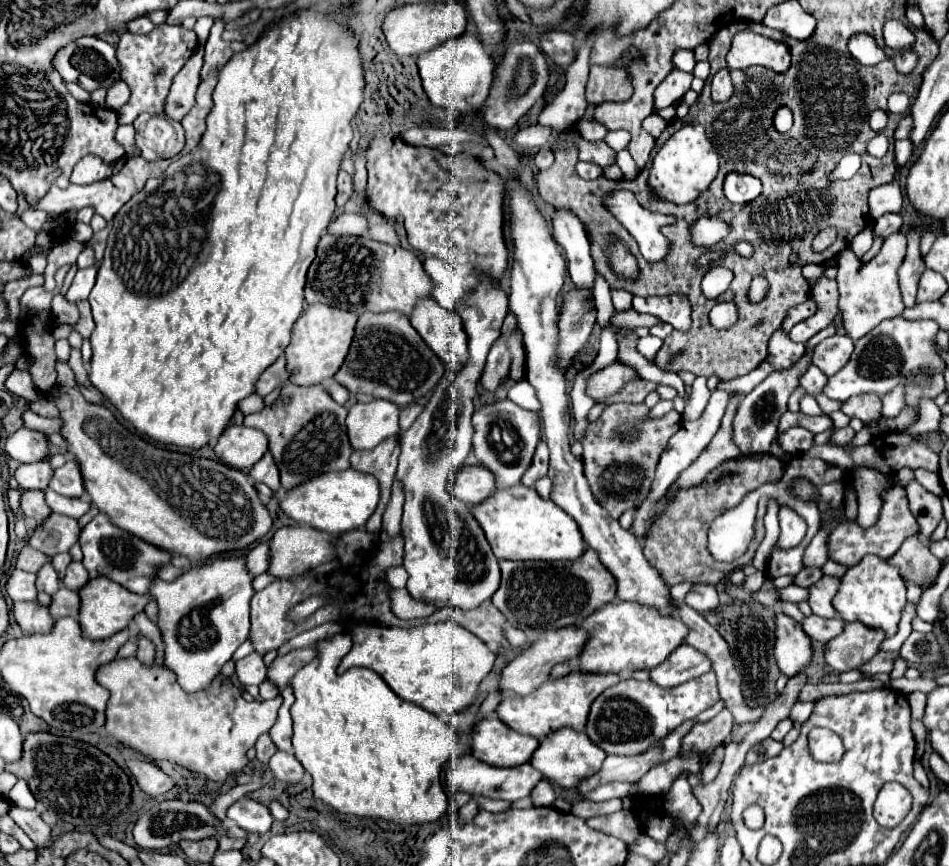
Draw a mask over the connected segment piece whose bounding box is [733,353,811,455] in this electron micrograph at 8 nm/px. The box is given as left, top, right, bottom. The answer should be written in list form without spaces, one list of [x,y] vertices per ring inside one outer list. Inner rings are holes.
[[[805,353],[797,363],[793,363],[789,369],[783,371],[773,371],[763,383],[759,383],[749,395],[743,397],[739,403],[739,411],[733,419],[733,435],[735,435],[735,445],[741,449],[743,455],[751,453],[767,453],[775,435],[777,435],[777,423],[779,417],[787,411],[787,399],[789,395],[799,387],[799,375],[807,371],[811,365],[811,353]]]

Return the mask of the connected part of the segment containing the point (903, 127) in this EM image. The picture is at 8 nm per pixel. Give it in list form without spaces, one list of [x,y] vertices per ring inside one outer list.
[[[910,115],[905,116],[898,124],[897,129],[894,133],[896,140],[903,140],[909,138],[909,133],[913,127],[913,120]]]

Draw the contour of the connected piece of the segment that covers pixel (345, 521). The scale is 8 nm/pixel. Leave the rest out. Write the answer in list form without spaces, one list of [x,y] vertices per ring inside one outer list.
[[[347,469],[339,473],[325,473],[315,479],[309,479],[307,483],[291,489],[287,497],[283,497],[281,509],[295,519],[299,525],[309,525],[319,531],[327,531],[331,535],[343,535],[347,531],[365,527],[367,519],[373,515],[377,503],[379,503],[379,481],[367,473]]]

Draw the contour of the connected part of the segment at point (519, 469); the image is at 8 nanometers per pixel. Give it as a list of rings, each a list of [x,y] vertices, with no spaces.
[[[505,399],[505,401],[487,403],[487,405],[481,405],[479,409],[475,409],[473,427],[475,427],[473,453],[483,467],[493,471],[497,487],[505,487],[505,485],[511,487],[511,485],[519,483],[523,473],[531,465],[537,443],[541,441],[539,415]]]

